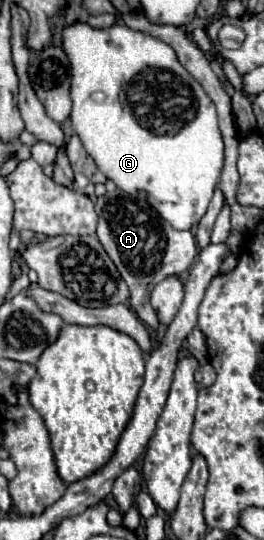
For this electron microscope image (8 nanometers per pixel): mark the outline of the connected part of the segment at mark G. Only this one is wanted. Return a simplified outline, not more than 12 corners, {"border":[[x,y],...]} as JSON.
{"border":[[63,30],[71,126],[175,230],[223,168],[215,106],[171,46]]}

